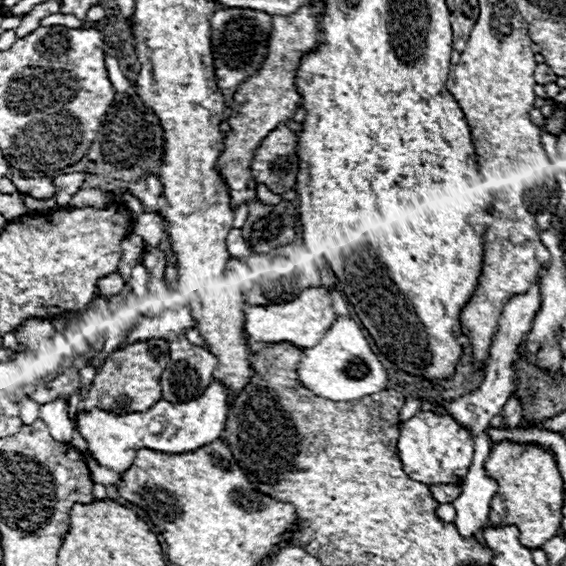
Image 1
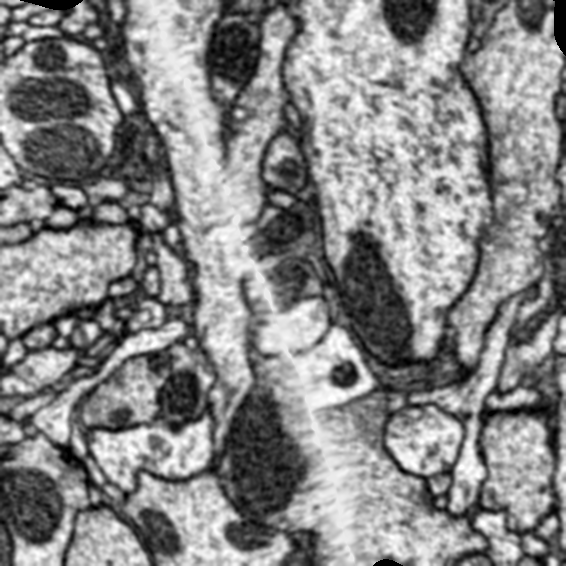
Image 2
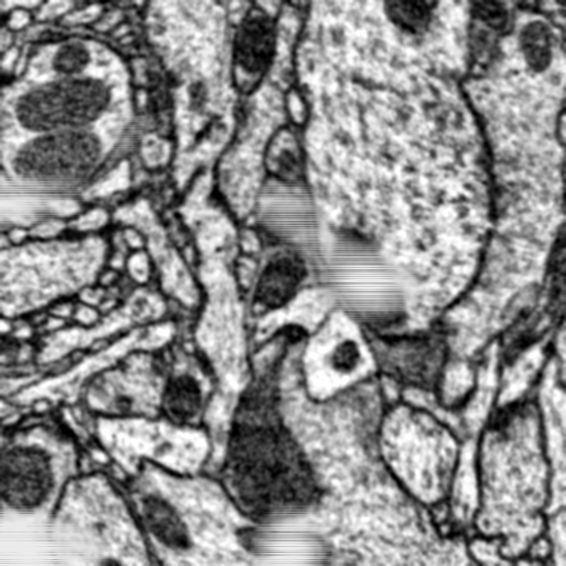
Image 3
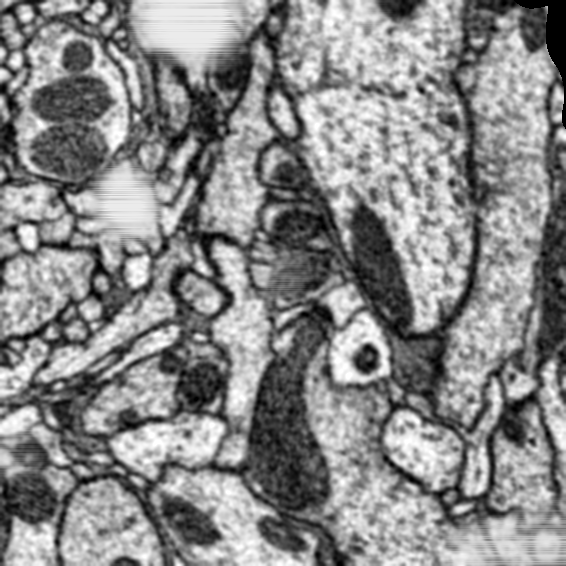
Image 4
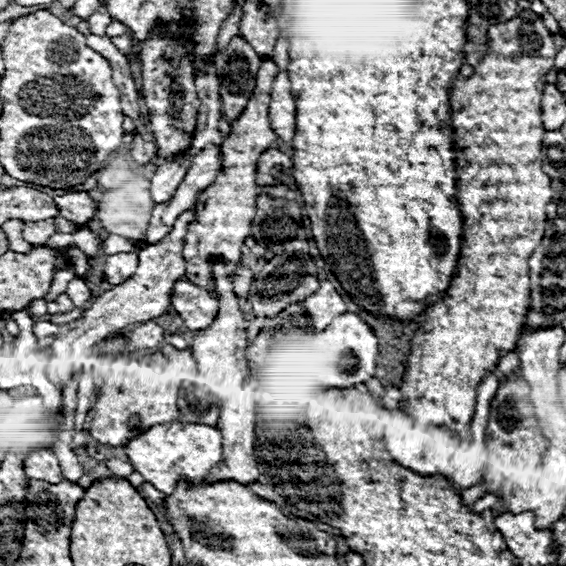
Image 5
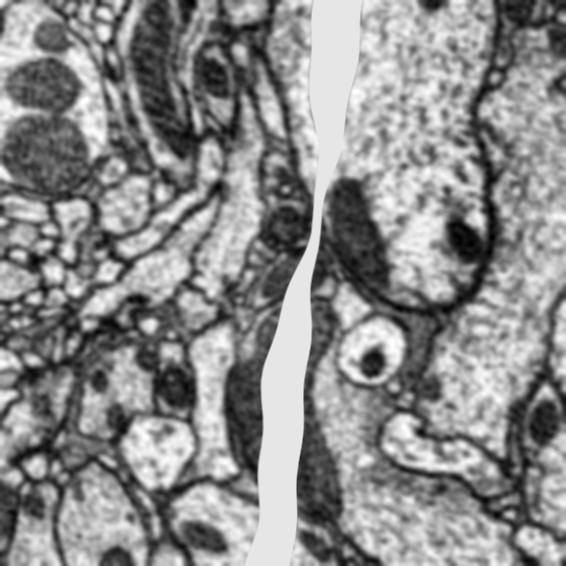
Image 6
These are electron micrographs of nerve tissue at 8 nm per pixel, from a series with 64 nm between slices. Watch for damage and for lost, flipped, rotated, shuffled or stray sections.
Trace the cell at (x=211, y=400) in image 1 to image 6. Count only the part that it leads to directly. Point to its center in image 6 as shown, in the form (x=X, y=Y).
(x=155, y=450)

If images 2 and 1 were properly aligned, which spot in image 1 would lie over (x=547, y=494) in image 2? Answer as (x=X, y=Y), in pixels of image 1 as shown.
(x=560, y=507)

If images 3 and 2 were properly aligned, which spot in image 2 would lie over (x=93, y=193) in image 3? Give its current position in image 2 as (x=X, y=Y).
(x=107, y=194)

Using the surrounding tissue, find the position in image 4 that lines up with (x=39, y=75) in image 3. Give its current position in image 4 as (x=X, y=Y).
(x=47, y=71)

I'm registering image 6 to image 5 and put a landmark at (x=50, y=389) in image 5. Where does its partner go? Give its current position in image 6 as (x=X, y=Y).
(x=33, y=376)

